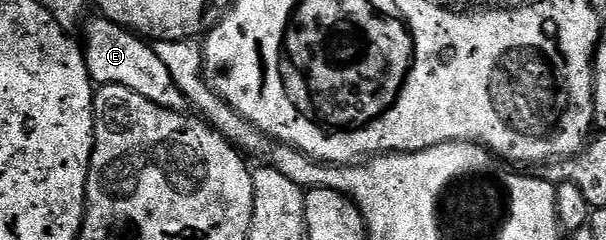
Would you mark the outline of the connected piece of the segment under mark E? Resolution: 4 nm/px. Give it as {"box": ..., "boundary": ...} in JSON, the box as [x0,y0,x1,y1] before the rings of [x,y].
{"box":[83,17,187,111],"boundary":[[[104,17],[96,18],[93,20],[90,18],[83,27],[83,32],[85,31],[85,43],[83,39],[85,64],[94,84],[102,87],[123,85],[127,89],[139,93],[139,97],[147,97],[147,101],[151,101],[163,109],[185,111],[187,107],[185,95],[175,85],[171,72],[167,70],[167,65],[163,65],[159,53],[155,53],[153,46],[127,27],[121,27]]]}

